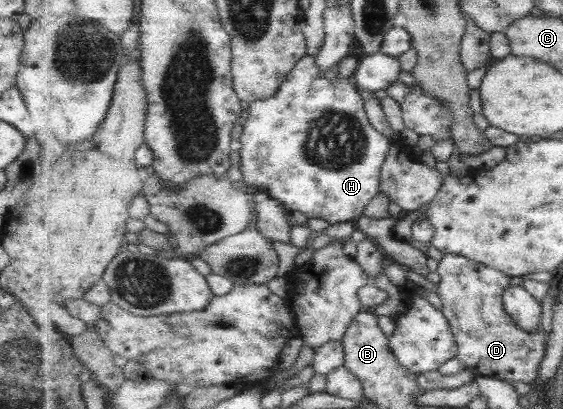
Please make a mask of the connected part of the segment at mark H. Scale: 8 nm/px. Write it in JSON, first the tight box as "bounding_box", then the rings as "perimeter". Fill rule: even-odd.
{"bounding_box":[239,53,392,223],"perimeter":[[[307,53],[303,59],[289,72],[288,78],[285,79],[281,89],[276,96],[263,101],[253,101],[246,103],[246,122],[239,142],[242,145],[240,151],[240,172],[242,179],[248,186],[254,186],[257,190],[268,193],[271,197],[278,199],[286,208],[292,211],[300,211],[308,219],[325,219],[329,223],[341,223],[341,221],[350,221],[354,223],[363,215],[365,207],[369,205],[369,201],[379,195],[381,182],[381,169],[384,168],[387,156],[392,149],[392,142],[387,135],[377,131],[368,119],[368,113],[365,111],[365,100],[362,97],[361,90],[354,83],[354,75],[359,67],[360,57],[347,56],[341,60],[336,67],[338,71],[338,79],[336,82],[329,81],[327,77],[322,76],[321,70],[316,62],[316,57]]]}

